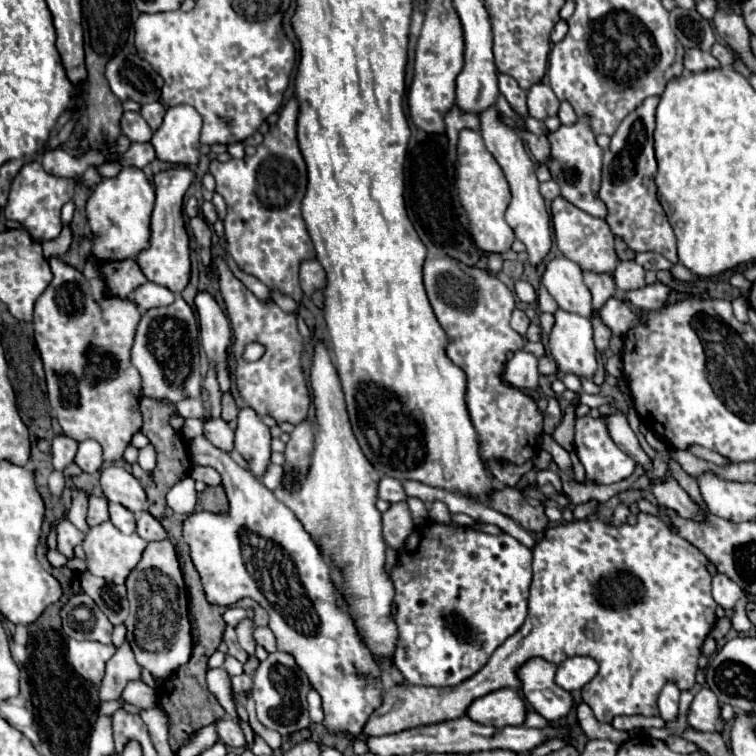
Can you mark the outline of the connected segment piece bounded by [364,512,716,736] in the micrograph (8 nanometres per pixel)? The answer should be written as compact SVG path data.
M640 512L634 526L624 524L614 528L604 520L590 516L548 528L532 552L534 578L528 598L528 616L522 628L490 656L480 672L458 686L436 688L408 682L390 684L384 692L382 706L366 722L366 736L384 736L460 718L476 698L482 698L500 688L520 688L516 670L534 656L542 656L552 664L560 664L570 656L594 658L600 670L598 676L594 676L592 682L582 688L582 700L592 708L594 718L604 724L612 722L614 716L658 716L658 692L670 680L674 680L680 690L692 688L696 682L694 674L704 638L716 620L716 602L710 594L712 576L706 570L708 560L696 546L674 534L660 518Z

